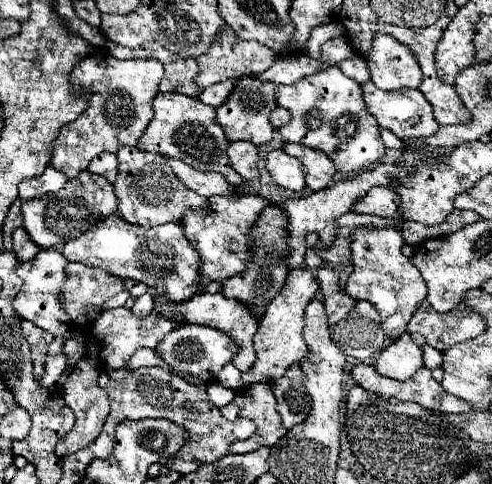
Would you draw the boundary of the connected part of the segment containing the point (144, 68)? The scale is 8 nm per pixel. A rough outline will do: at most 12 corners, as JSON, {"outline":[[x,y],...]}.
{"outline":[[106,51],[76,67],[86,111],[56,135],[50,165],[74,179],[136,145],[162,63]]}

